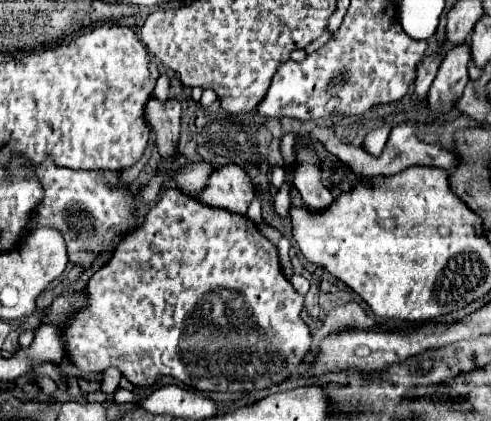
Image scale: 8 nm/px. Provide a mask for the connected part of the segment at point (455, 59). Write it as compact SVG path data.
M467 41L447 51L429 91L429 109L433 113L445 113L453 109L453 103L457 103L465 83L469 81L467 75L469 61L471 61L471 47Z

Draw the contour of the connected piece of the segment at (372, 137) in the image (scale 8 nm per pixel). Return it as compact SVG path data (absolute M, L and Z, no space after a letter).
M383 125L383 127L377 127L371 133L367 133L367 137L363 141L363 151L377 157L383 151L385 143L387 143L389 131L391 131L391 125Z

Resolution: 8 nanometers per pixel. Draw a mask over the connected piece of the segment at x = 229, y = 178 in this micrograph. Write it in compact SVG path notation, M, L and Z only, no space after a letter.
M223 165L209 177L199 201L209 207L223 207L227 211L245 215L253 197L255 191L249 175L237 165Z

